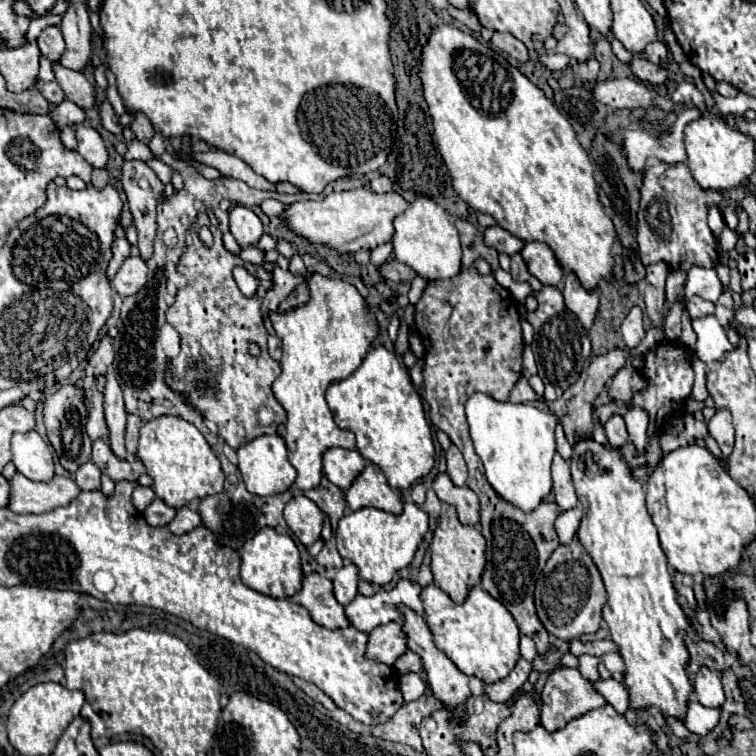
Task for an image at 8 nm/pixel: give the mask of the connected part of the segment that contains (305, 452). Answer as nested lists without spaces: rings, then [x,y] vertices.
[[[299,254],[289,258],[289,272],[303,276],[309,286],[309,300],[291,312],[271,312],[269,318],[277,336],[283,342],[281,376],[273,384],[275,398],[287,410],[287,450],[289,460],[297,470],[295,486],[309,490],[319,486],[323,476],[321,458],[331,446],[355,450],[355,436],[351,430],[341,430],[325,402],[325,392],[333,380],[351,376],[363,362],[371,342],[379,336],[379,324],[369,310],[365,298],[349,282],[319,272],[307,274],[307,266]]]

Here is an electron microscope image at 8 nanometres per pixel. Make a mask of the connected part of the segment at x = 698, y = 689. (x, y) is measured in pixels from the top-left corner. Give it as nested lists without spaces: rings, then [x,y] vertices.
[[[701,666],[701,670],[695,674],[693,694],[703,706],[709,708],[721,708],[721,704],[725,702],[721,678],[715,670],[709,670],[707,666]]]

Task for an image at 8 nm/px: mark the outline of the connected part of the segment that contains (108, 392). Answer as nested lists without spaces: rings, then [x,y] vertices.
[[[107,372],[105,378],[107,378],[107,386],[105,386],[103,396],[105,396],[105,420],[107,420],[107,428],[109,428],[109,446],[117,458],[133,462],[136,456],[125,450],[127,410],[123,404],[123,392],[121,392],[119,382],[113,372]]]

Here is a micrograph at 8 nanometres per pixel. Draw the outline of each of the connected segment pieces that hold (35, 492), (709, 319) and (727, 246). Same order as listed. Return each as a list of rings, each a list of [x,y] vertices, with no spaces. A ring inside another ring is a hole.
[[[15,472],[9,480],[11,494],[7,508],[15,514],[43,514],[59,506],[67,506],[81,490],[75,480],[53,476],[51,482],[35,482]]]
[[[705,316],[693,320],[693,330],[697,334],[697,344],[693,356],[709,364],[723,358],[725,352],[733,350],[733,344],[727,340],[727,334],[715,316]]]
[[[720,234],[718,237],[718,248],[721,252],[728,253],[735,248],[737,241],[737,234]]]

